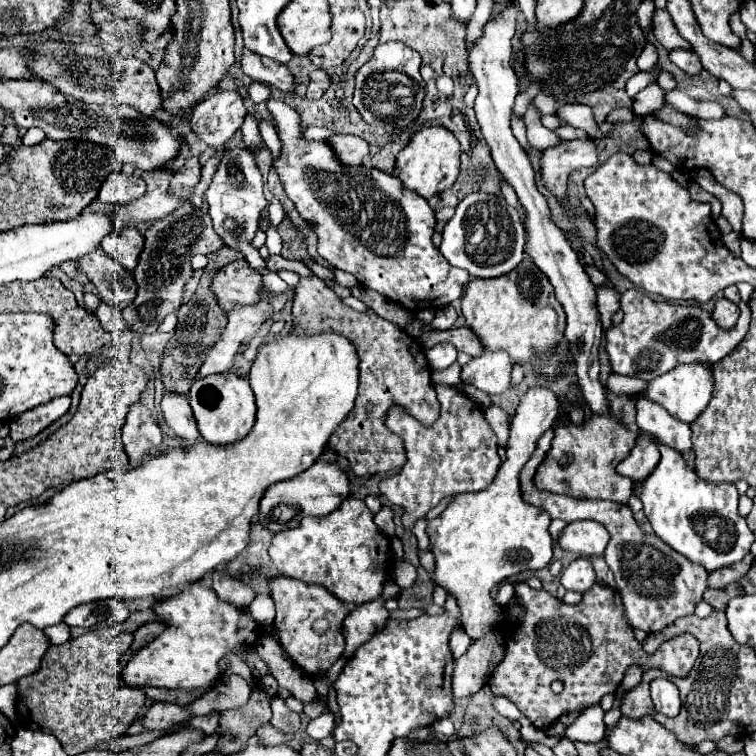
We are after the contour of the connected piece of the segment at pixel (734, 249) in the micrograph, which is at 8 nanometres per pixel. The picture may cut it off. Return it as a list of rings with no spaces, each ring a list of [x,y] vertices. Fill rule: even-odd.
[[[731,231],[729,235],[725,235],[725,237],[723,237],[725,247],[727,247],[733,255],[737,255],[737,257],[741,257],[741,255],[739,255],[739,241],[741,241],[741,235],[739,235],[739,233],[735,233],[735,231]]]

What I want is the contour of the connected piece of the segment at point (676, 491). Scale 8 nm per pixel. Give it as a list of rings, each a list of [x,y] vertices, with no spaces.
[[[655,439],[661,451],[661,461],[655,471],[643,481],[641,503],[643,511],[659,539],[663,539],[671,549],[681,553],[691,563],[699,563],[705,571],[715,571],[719,567],[741,561],[751,543],[755,541],[745,517],[739,515],[737,503],[739,493],[731,483],[707,483],[687,467],[685,459],[671,447]]]

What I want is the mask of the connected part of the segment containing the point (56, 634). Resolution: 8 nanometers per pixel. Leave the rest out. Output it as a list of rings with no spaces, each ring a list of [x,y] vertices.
[[[57,623],[45,629],[45,635],[51,639],[57,639],[57,643],[65,643],[69,639],[69,625],[65,623]]]

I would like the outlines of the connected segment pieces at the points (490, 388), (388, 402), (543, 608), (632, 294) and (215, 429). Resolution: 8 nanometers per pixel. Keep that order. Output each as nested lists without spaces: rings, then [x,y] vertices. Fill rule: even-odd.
[[[485,351],[481,357],[473,357],[463,365],[461,381],[491,395],[503,393],[511,383],[511,359],[505,351]]]
[[[317,275],[299,279],[293,297],[293,319],[297,319],[295,329],[301,335],[335,329],[351,339],[359,349],[359,395],[355,399],[353,411],[331,435],[329,445],[349,459],[351,471],[355,475],[375,475],[401,467],[405,463],[403,441],[389,433],[383,425],[389,407],[399,403],[425,425],[431,425],[439,417],[439,401],[431,385],[431,371],[423,355],[423,347],[417,345],[411,335],[407,337],[405,331],[401,331],[397,325],[381,319],[375,311],[359,313],[341,303],[341,299]]]
[[[517,583],[515,605],[519,605],[525,611],[523,623],[515,627],[511,625],[497,627],[497,631],[505,639],[505,655],[503,661],[491,673],[489,687],[495,695],[511,699],[519,707],[519,711],[541,731],[551,727],[551,723],[555,723],[563,713],[575,711],[581,705],[589,707],[593,703],[599,703],[603,695],[615,693],[629,665],[643,665],[643,667],[653,665],[651,657],[641,649],[641,643],[633,637],[627,617],[623,617],[621,595],[611,587],[593,585],[593,589],[589,589],[583,595],[583,601],[579,605],[565,605],[561,599],[553,597],[545,589],[535,591],[527,583]],[[555,679],[565,681],[565,689],[559,695],[551,691],[551,683]]]
[[[629,289],[621,295],[621,311],[625,313],[623,323],[611,327],[605,333],[607,339],[607,353],[609,353],[609,361],[615,373],[621,375],[631,375],[631,377],[639,377],[643,381],[651,381],[667,371],[671,371],[677,365],[689,365],[689,363],[717,363],[721,361],[725,355],[729,355],[745,337],[747,329],[749,329],[749,321],[751,321],[751,309],[746,302],[741,301],[739,304],[740,315],[737,325],[733,329],[723,329],[719,327],[711,313],[701,309],[701,305],[671,305],[665,301],[653,301],[651,297],[647,297],[643,291],[639,289]]]
[[[231,371],[195,379],[189,391],[189,403],[193,409],[195,421],[199,425],[199,431],[207,443],[229,445],[229,443],[241,441],[255,425],[257,407],[255,407],[255,397],[249,387],[249,381],[233,375]]]

